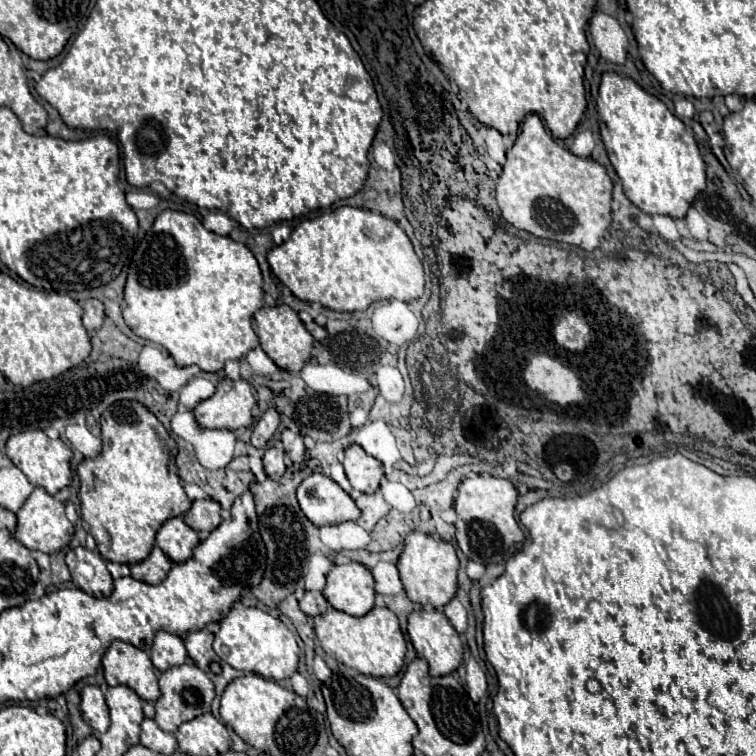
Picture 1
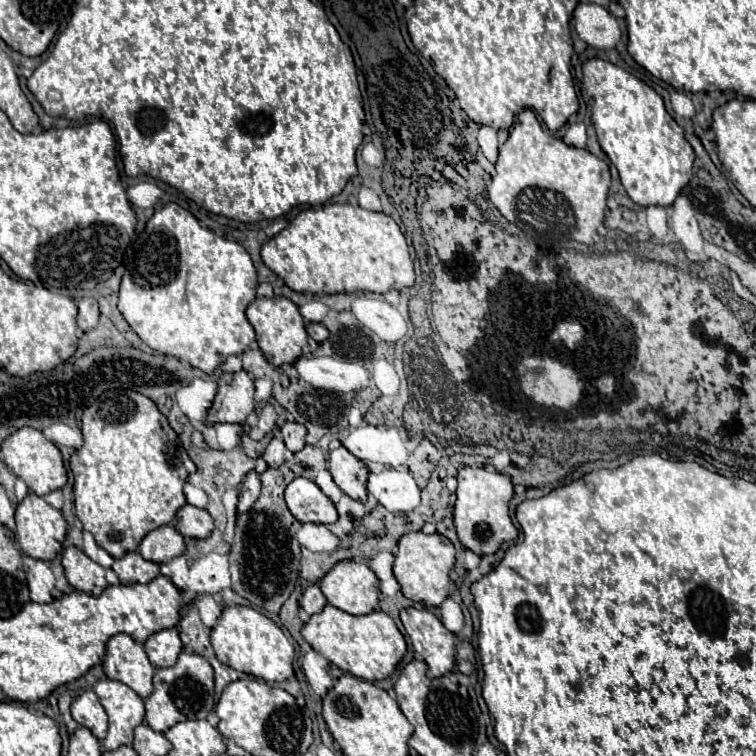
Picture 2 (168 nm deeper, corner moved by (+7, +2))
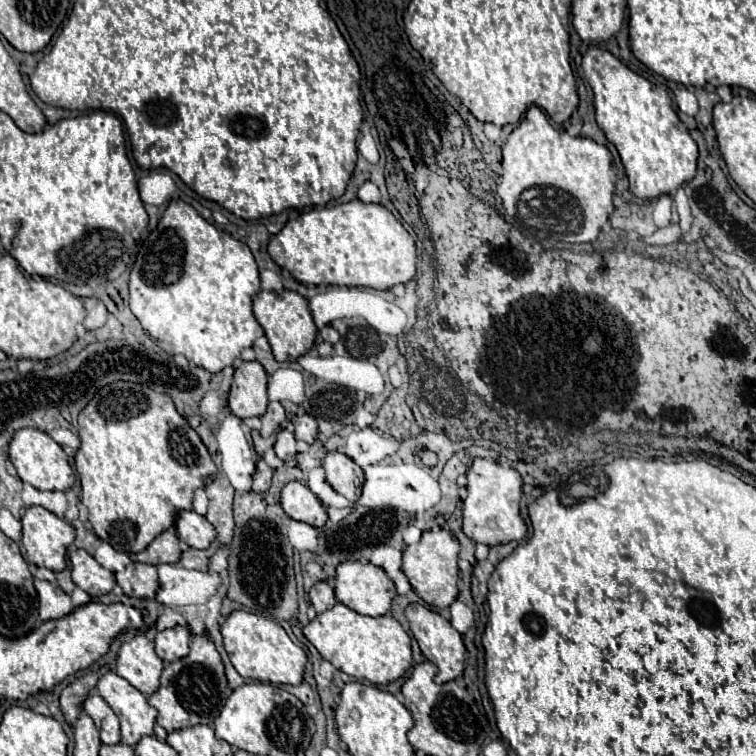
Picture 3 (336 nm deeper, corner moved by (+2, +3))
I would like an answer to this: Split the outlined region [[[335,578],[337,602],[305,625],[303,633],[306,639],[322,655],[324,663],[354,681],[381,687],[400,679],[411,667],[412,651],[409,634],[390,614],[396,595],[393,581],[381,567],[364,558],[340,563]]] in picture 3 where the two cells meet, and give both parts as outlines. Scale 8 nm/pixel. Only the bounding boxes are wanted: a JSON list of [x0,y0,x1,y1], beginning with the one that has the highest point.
[[334,559,395,617],[303,602,411,686]]

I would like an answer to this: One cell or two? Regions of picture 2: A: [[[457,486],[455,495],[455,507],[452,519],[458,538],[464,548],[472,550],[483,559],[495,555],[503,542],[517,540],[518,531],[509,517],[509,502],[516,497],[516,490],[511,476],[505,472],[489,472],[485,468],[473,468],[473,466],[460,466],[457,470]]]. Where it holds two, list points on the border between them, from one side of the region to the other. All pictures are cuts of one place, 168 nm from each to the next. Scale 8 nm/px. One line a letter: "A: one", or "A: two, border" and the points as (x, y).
A: one

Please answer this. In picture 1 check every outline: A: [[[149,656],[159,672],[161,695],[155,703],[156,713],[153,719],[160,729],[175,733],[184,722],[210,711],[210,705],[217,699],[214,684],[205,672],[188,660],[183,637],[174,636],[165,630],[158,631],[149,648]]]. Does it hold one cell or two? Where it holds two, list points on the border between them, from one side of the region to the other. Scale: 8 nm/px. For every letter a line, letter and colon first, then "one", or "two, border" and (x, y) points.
A: two, border (188, 661), (173, 666), (159, 672)

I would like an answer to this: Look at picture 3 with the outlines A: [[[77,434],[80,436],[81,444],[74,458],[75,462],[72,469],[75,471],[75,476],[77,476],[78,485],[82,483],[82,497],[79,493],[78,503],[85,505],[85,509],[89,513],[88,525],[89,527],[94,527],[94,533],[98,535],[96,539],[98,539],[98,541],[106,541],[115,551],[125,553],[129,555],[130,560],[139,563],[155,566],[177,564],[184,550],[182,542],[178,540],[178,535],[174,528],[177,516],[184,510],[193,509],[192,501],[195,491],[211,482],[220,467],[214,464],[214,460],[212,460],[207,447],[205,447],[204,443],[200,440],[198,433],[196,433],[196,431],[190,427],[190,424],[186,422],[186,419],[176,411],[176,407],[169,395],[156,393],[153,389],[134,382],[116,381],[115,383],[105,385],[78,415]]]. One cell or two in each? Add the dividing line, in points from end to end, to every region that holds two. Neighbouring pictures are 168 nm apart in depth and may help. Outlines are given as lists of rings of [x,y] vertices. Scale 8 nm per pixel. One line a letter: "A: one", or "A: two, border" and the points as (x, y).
A: two, border (173, 527), (160, 532), (143, 549), (133, 552), (129, 556)

